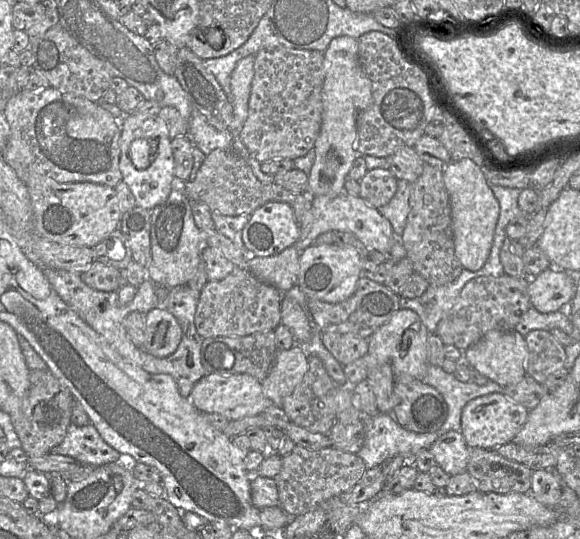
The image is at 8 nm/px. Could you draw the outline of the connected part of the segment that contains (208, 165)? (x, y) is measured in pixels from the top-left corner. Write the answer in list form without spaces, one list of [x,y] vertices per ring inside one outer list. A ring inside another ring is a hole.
[[[215,149],[206,155],[196,178],[193,181],[186,181],[184,192],[189,200],[203,202],[212,212],[227,216],[252,214],[269,201],[286,202],[293,208],[295,218],[300,225],[311,209],[315,197],[308,193],[295,194],[274,182],[271,184],[261,182],[247,160],[232,149]]]

